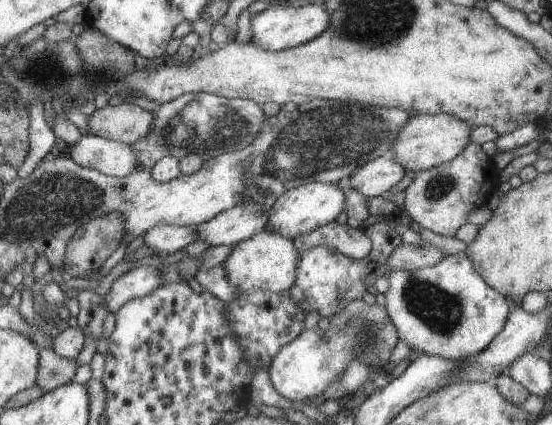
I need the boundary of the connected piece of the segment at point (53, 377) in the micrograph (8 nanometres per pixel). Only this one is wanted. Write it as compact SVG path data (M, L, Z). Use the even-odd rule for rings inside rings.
M41 348L38 351L39 360L35 384L43 392L49 392L59 385L71 382L78 367L75 359L61 358L49 348Z

